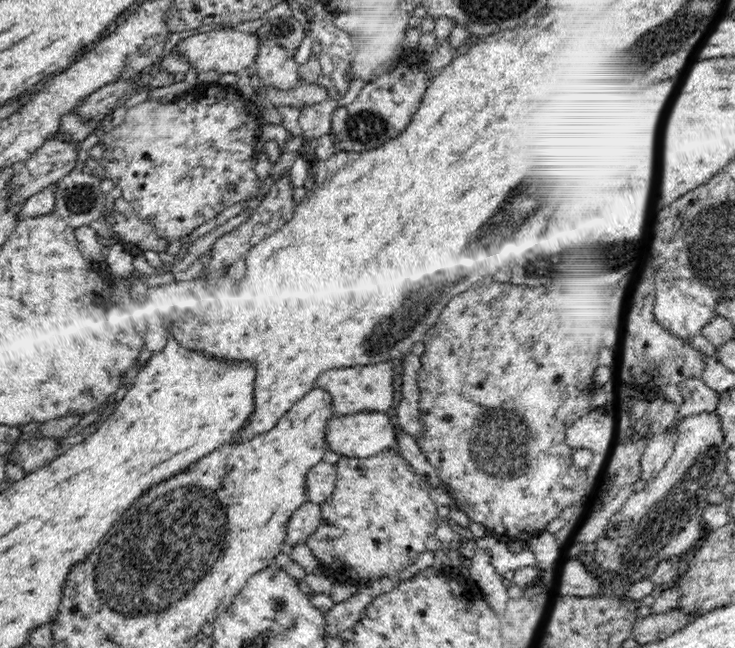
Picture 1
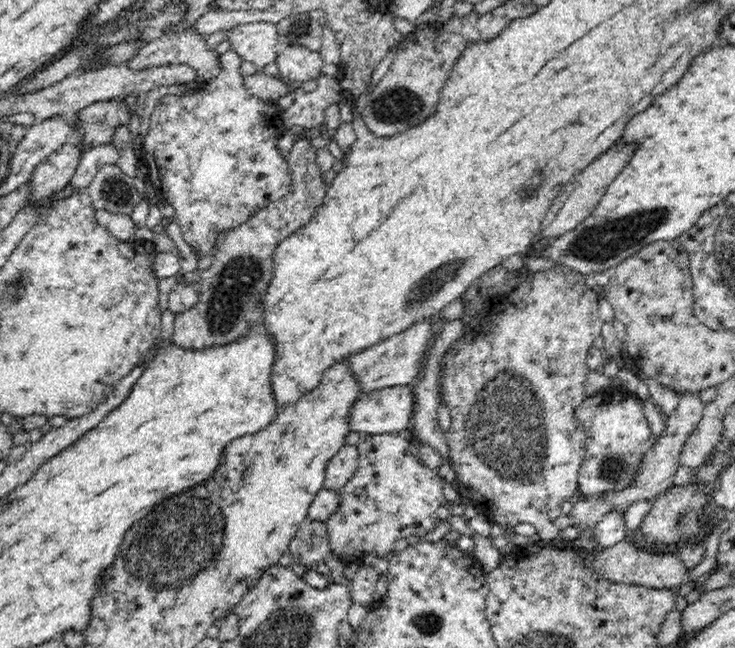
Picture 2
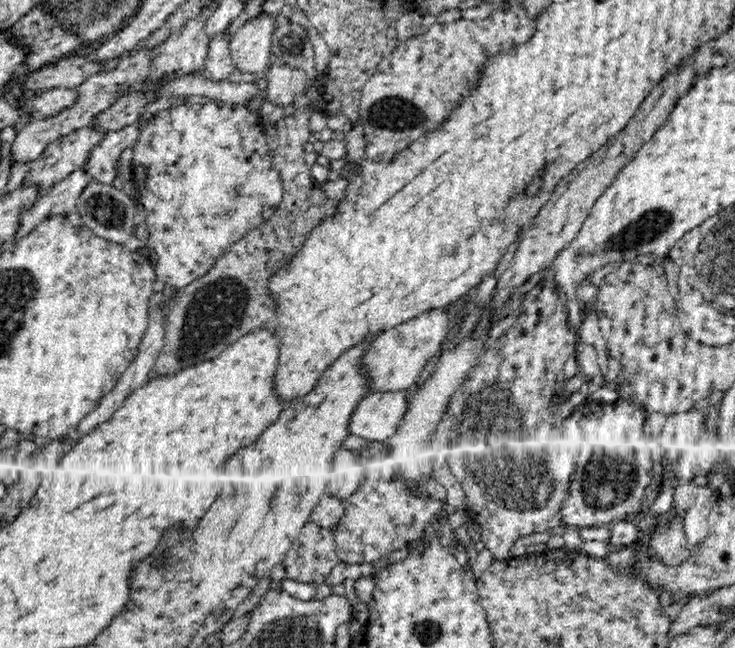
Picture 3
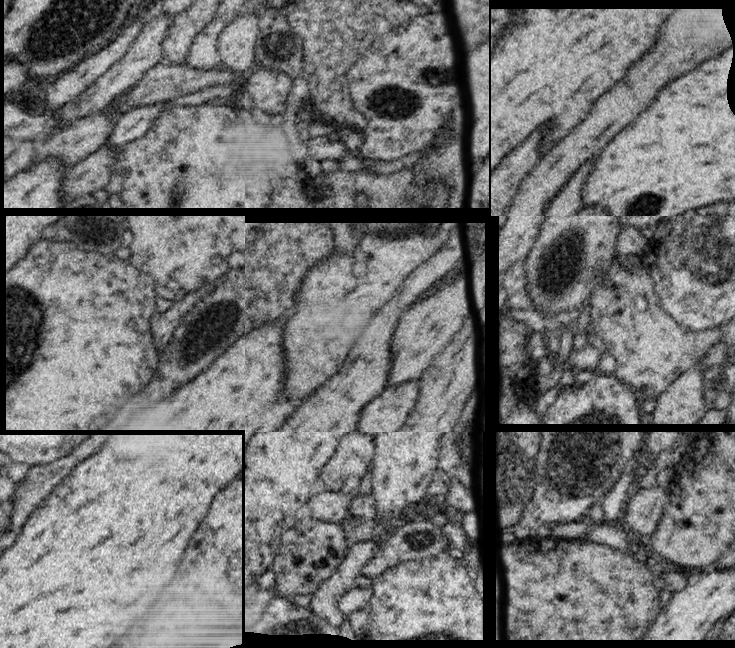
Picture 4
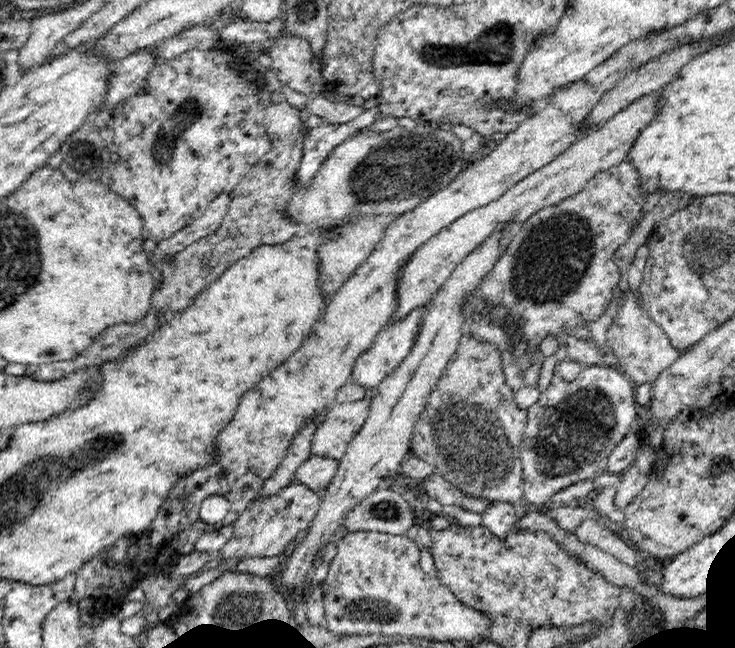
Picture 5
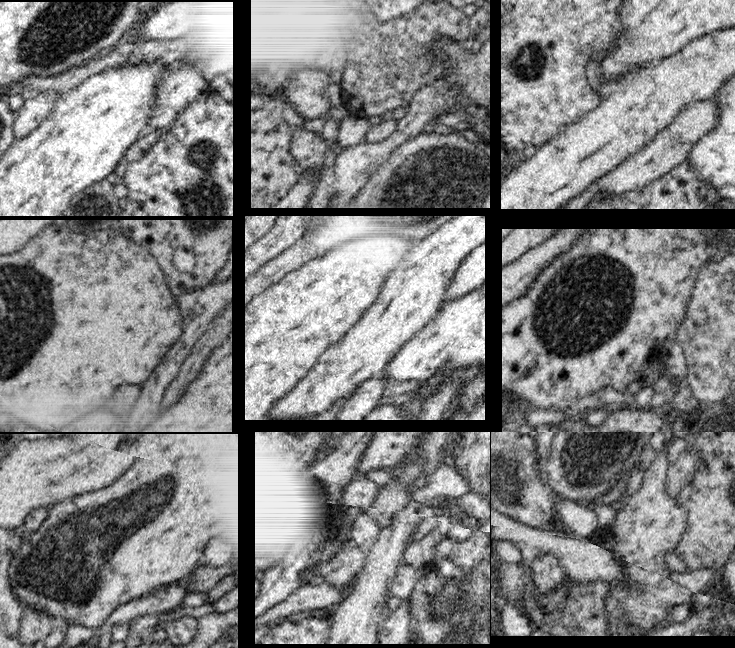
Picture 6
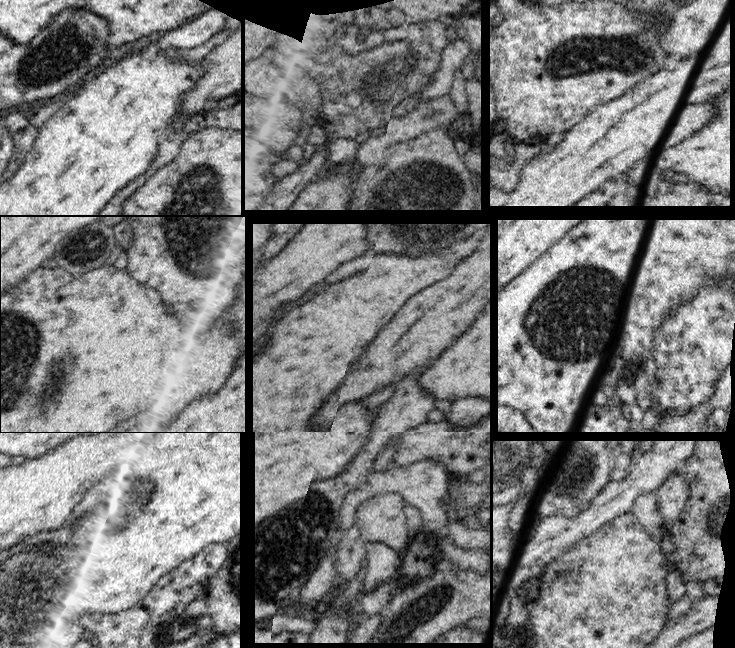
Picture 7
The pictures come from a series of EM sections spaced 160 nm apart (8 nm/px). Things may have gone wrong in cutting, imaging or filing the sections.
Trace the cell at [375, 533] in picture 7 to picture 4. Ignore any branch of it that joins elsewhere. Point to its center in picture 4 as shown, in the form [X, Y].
[329, 506]

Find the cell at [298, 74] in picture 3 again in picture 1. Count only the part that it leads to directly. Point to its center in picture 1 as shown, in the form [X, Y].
[274, 65]

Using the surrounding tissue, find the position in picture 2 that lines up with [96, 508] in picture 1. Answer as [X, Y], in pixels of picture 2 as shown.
[102, 497]

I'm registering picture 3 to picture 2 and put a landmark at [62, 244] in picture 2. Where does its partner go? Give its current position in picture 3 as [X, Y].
[41, 257]

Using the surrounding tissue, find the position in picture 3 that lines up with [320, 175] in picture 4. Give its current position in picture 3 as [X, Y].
[337, 177]

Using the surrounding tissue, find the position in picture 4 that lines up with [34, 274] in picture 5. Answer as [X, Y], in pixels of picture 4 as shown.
[55, 351]

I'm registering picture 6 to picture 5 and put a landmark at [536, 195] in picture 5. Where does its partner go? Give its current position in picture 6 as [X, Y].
[563, 239]

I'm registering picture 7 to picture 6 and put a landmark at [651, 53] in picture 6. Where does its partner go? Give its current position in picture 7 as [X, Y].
[630, 76]

